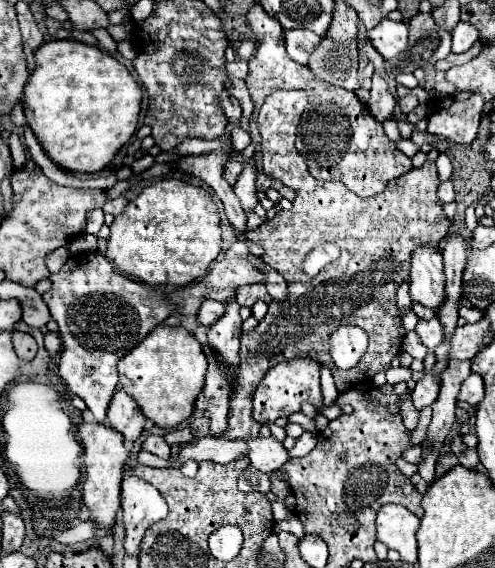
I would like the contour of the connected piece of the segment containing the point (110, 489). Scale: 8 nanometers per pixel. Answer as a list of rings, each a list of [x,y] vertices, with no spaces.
[[[81,423],[79,437],[83,445],[83,461],[85,461],[85,477],[83,477],[83,501],[91,509],[93,521],[99,527],[113,527],[119,513],[119,487],[123,479],[123,471],[127,467],[129,451],[125,449],[123,435],[105,423]]]

